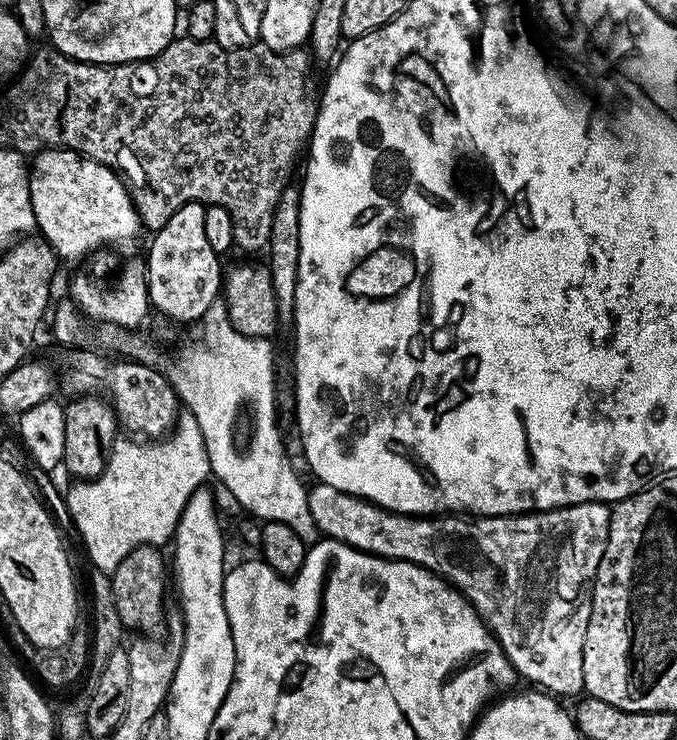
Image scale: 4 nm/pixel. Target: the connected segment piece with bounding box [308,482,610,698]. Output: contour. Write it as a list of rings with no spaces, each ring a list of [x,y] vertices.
[[[316,482],[313,485],[308,488],[310,515],[314,517],[321,537],[337,540],[360,552],[369,552],[371,556],[405,560],[442,577],[472,603],[488,631],[500,643],[517,677],[524,679],[525,676],[532,683],[529,685],[560,698],[584,692],[582,650],[592,609],[590,589],[598,562],[602,562],[610,530],[607,503],[595,500],[552,508],[549,512],[521,512],[519,516],[407,516],[380,508],[360,496],[334,490],[329,484]]]

